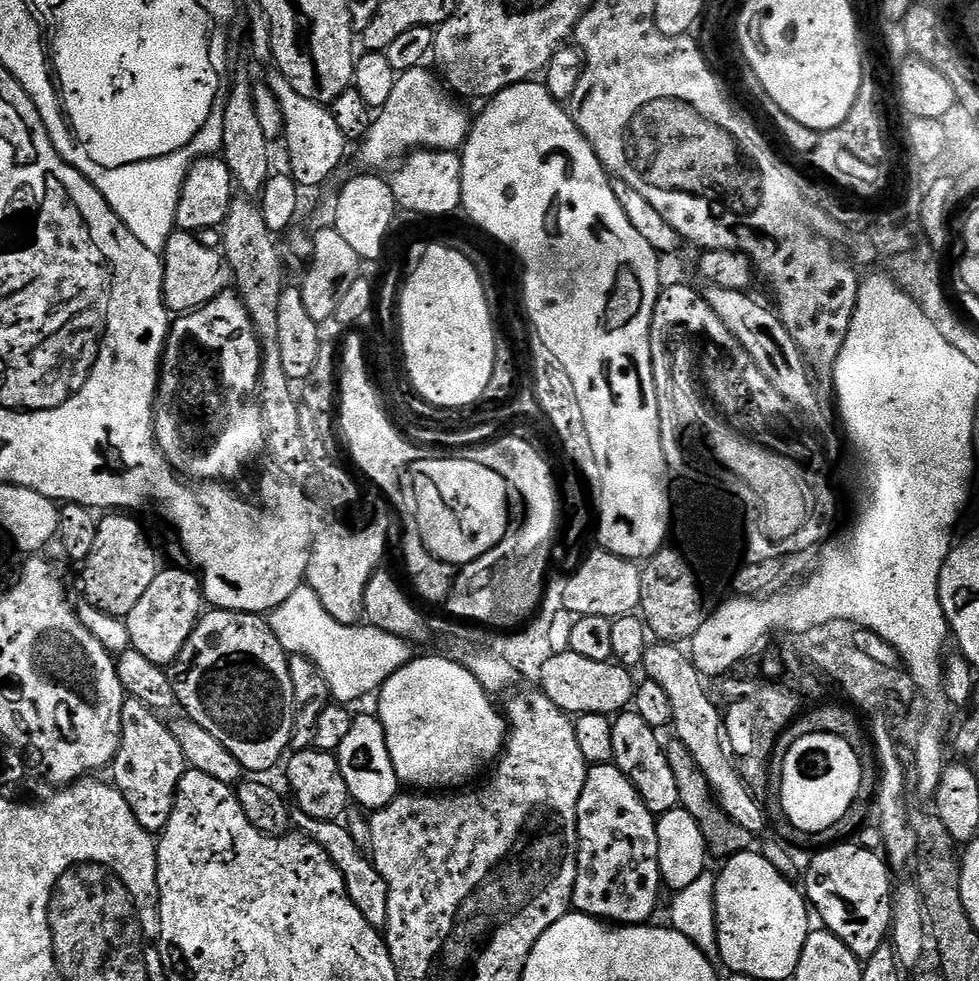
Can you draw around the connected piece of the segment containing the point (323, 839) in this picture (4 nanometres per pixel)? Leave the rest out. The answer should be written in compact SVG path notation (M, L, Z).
M299 810L293 811L292 822L303 835L318 842L318 846L322 846L322 850L330 858L330 862L338 870L338 874L342 874L348 896L354 902L354 906L358 906L358 910L362 910L362 918L366 918L366 922L370 922L370 926L374 926L377 930L387 929L388 887L386 878L382 878L382 874L378 874L378 870L365 853L364 856L360 853L359 842L343 828L343 823L315 820Z

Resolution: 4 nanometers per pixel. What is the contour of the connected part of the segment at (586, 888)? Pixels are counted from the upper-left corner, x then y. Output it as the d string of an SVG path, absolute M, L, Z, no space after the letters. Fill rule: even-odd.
M615 763L594 764L589 767L586 786L582 786L582 798L578 798L578 858L576 859L576 877L574 878L574 894L572 895L572 908L583 916L594 916L601 922L611 922L616 926L644 926L656 912L660 904L660 892L662 893L662 881L660 867L658 866L658 830L656 829L657 817L644 805L638 790L634 790L632 783L622 774Z

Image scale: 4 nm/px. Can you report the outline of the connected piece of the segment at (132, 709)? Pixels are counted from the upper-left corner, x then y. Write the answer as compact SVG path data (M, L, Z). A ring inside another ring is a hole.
M125 699L122 706L122 726L120 727L120 745L118 754L112 759L110 765L111 783L115 784L122 798L126 798L126 806L134 810L134 818L146 829L147 832L159 834L170 822L170 814L174 810L178 782L186 771L186 761L182 746L178 746L178 738L171 727L168 728L160 720L157 711L140 700Z

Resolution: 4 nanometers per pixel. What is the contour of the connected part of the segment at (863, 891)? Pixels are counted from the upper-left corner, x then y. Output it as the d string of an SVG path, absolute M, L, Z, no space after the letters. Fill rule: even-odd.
M840 842L835 846L825 847L817 851L816 856L806 864L806 875L802 880L802 888L806 899L816 912L825 929L833 932L855 956L867 958L885 947L892 926L892 898L894 884L891 884L893 873L879 851L865 848L856 842Z

